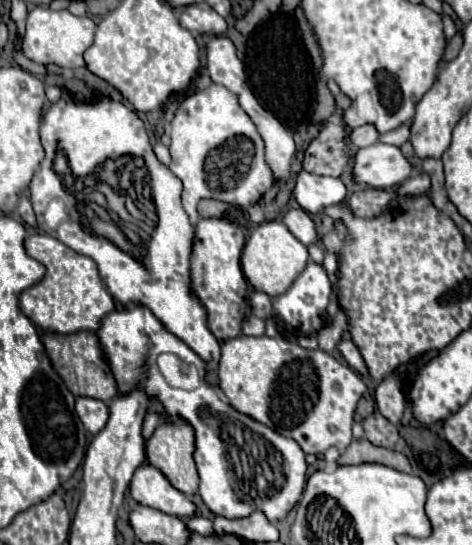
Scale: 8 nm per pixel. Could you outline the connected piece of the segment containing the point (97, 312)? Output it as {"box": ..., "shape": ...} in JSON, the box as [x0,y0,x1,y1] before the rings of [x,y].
{"box":[20,233,114,335],"shape":[[[46,233],[26,237],[24,247],[32,259],[38,259],[46,267],[46,273],[42,281],[20,293],[22,313],[42,331],[54,331],[62,335],[76,331],[96,331],[102,317],[114,311],[114,299],[100,281],[96,263]]]}

